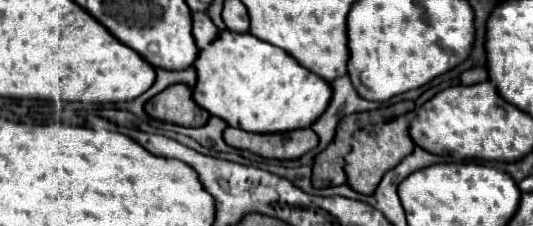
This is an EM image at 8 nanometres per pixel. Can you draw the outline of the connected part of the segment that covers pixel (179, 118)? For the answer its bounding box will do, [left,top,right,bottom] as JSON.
[144,83,208,127]

